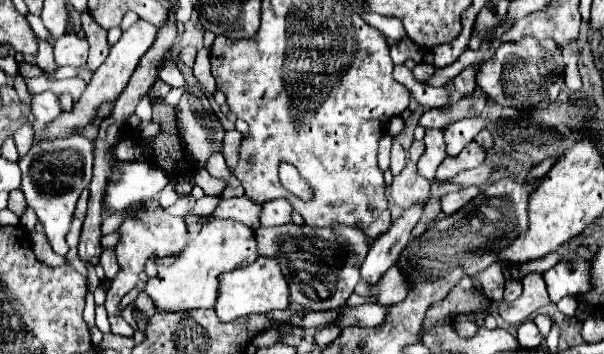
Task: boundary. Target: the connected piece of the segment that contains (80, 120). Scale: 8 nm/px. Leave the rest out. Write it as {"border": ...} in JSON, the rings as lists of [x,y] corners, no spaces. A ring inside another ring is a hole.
{"border":[[[138,19],[130,29],[126,29],[126,31],[122,33],[120,41],[110,49],[108,59],[106,59],[106,61],[96,69],[96,73],[92,75],[92,81],[90,81],[90,85],[86,87],[82,99],[74,105],[74,109],[72,109],[70,113],[64,111],[64,113],[56,119],[56,125],[52,125],[52,129],[48,129],[50,139],[56,139],[56,137],[60,137],[60,135],[62,135],[62,137],[64,137],[64,135],[70,135],[70,131],[72,131],[74,127],[86,127],[90,121],[94,121],[94,119],[96,119],[96,105],[102,105],[104,101],[114,101],[114,99],[122,93],[122,89],[124,89],[126,83],[130,81],[136,65],[140,63],[142,55],[152,47],[156,35],[158,35],[158,27],[154,27],[152,23],[148,23],[148,21],[144,21],[144,19]]]}

